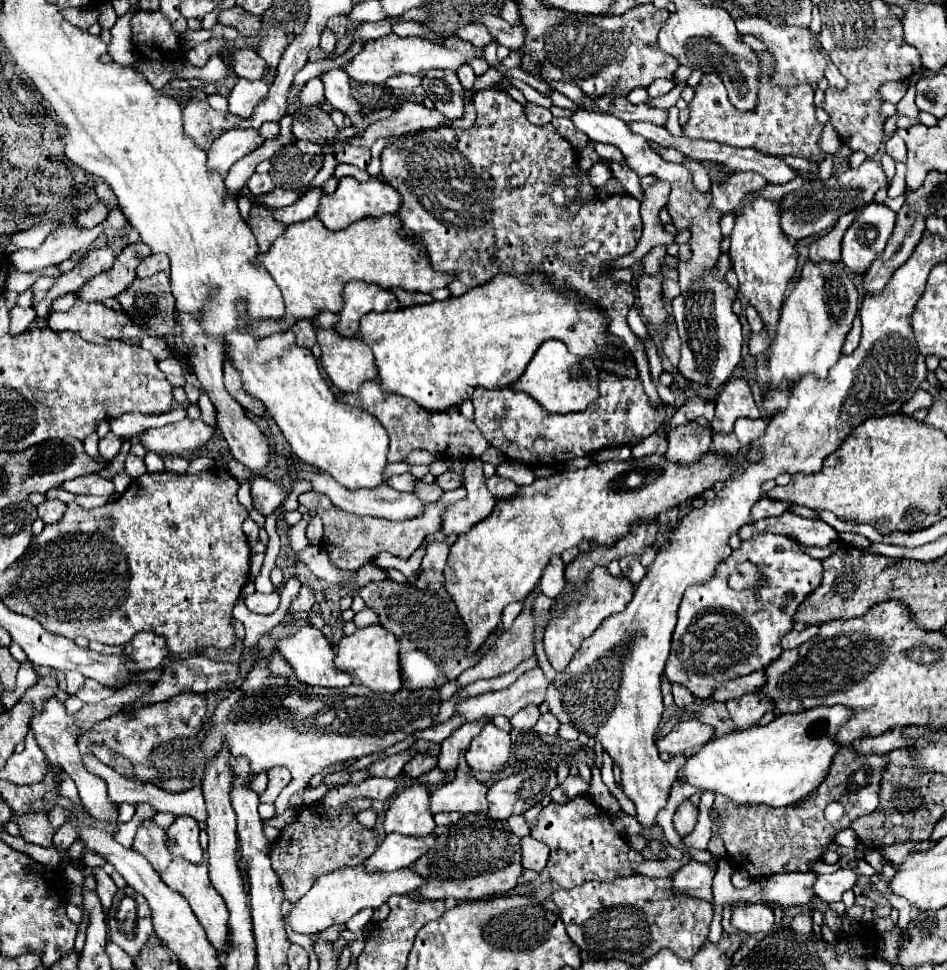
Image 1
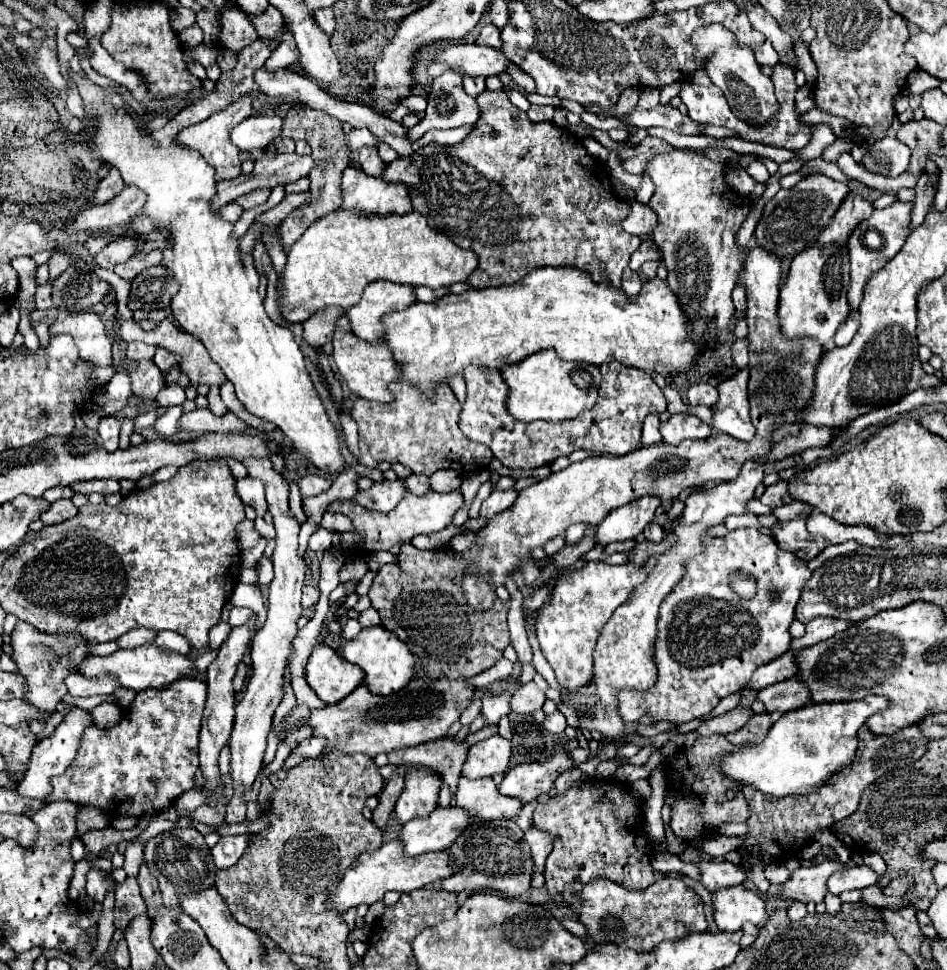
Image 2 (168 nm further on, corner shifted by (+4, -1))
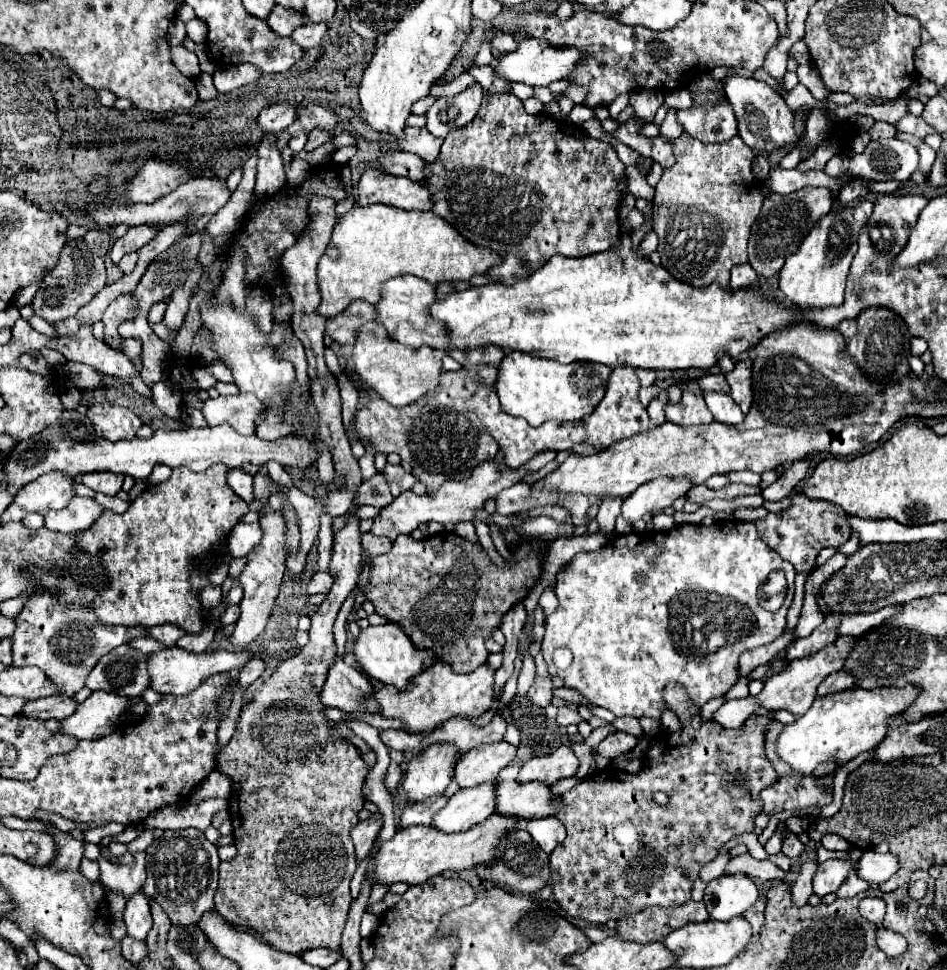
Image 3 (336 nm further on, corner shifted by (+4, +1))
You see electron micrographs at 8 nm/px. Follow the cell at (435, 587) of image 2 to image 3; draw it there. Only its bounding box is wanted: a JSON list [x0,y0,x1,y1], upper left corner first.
[364,531,548,673]

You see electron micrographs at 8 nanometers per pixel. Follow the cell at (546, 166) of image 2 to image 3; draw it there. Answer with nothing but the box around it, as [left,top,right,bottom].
[426,93,626,285]

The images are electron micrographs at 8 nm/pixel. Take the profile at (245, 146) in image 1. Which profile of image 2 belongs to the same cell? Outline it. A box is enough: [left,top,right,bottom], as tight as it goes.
[230,115,282,151]

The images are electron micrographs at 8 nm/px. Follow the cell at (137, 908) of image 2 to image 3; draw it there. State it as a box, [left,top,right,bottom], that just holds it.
[100,853,146,897]

